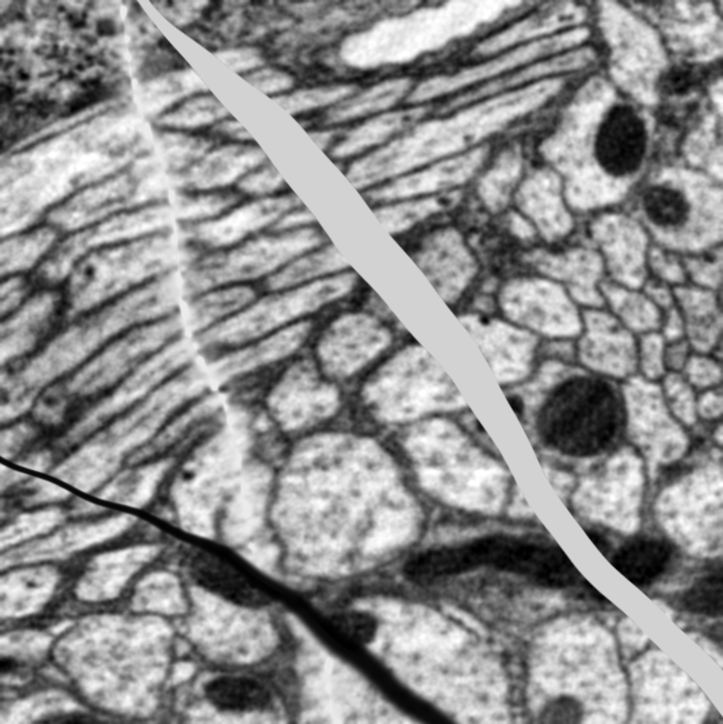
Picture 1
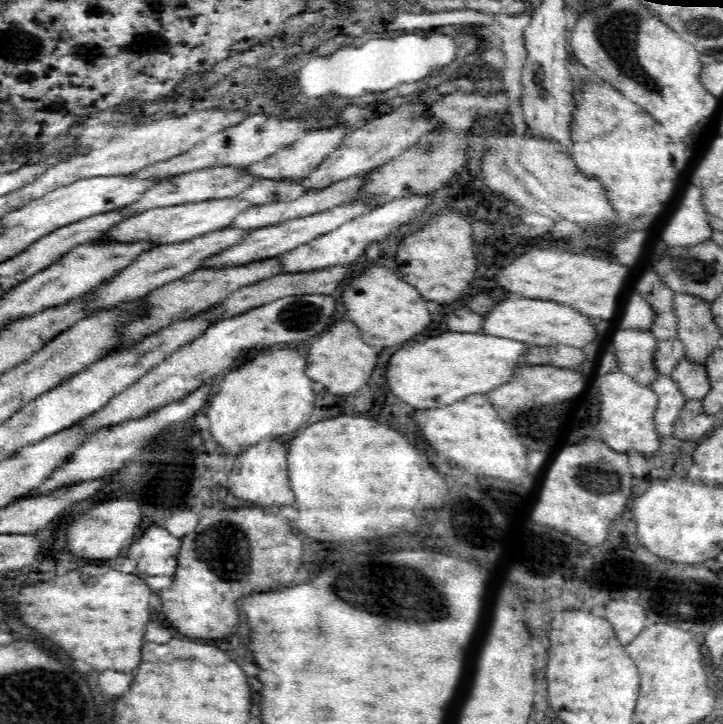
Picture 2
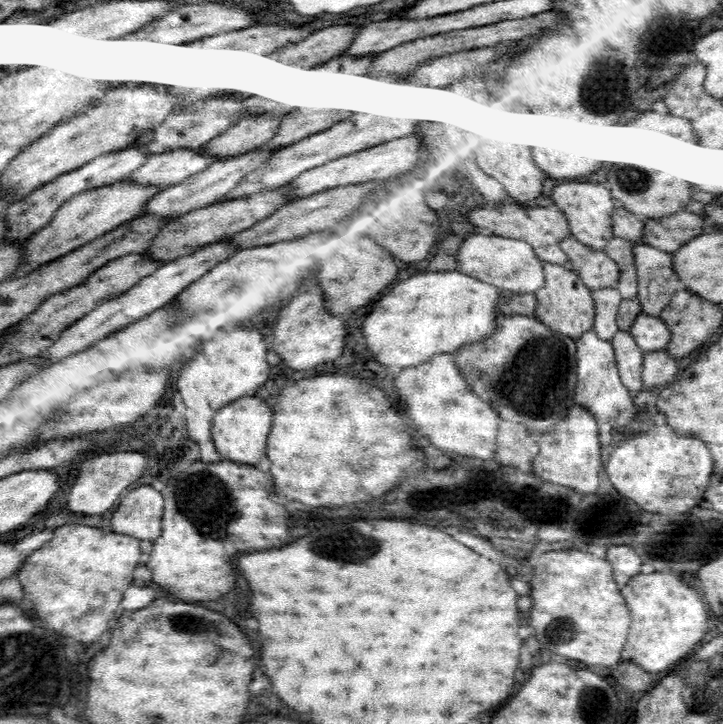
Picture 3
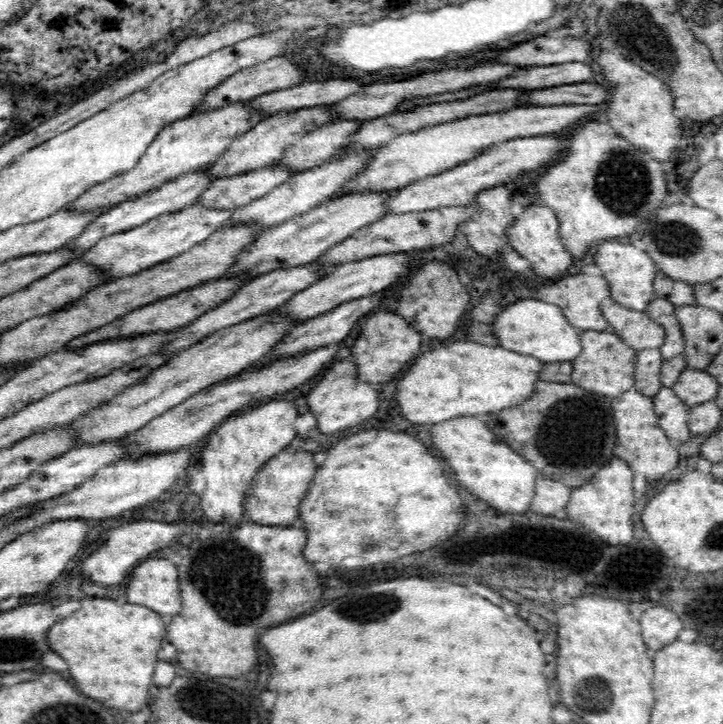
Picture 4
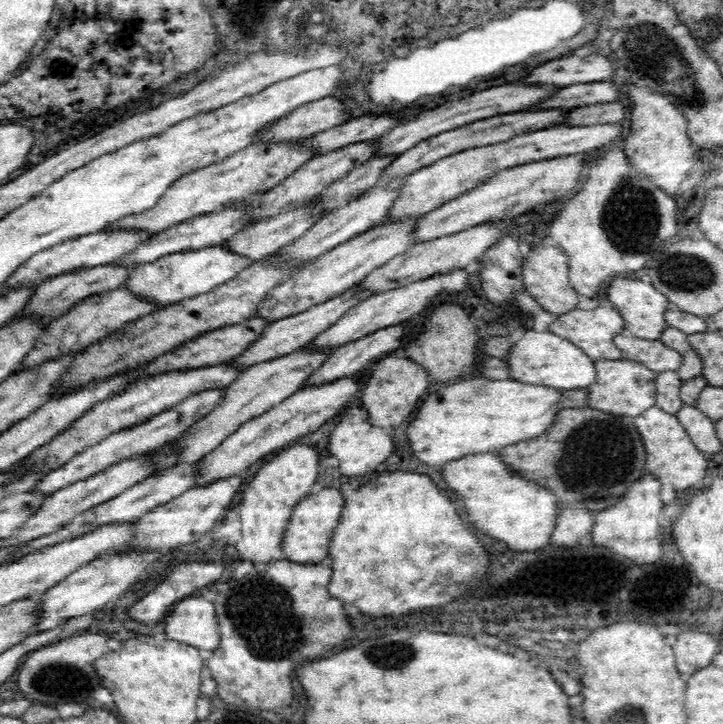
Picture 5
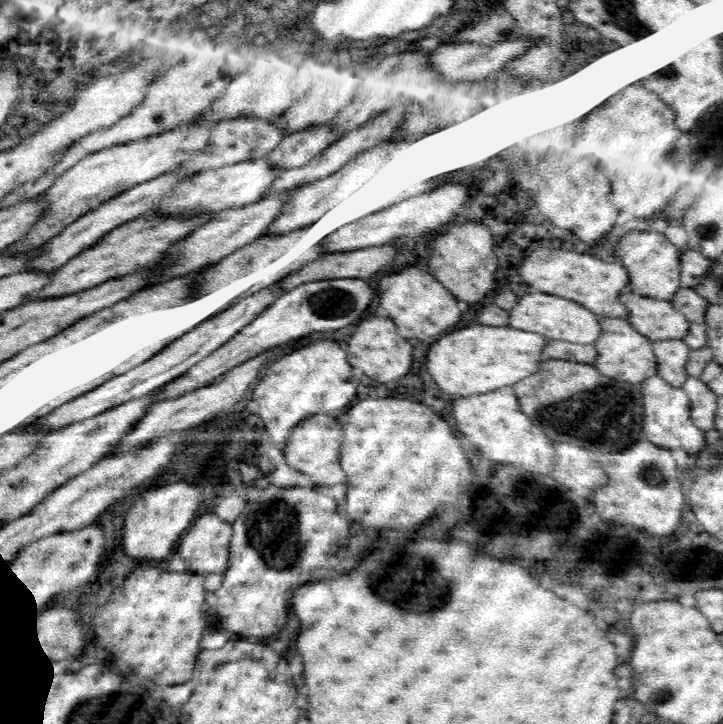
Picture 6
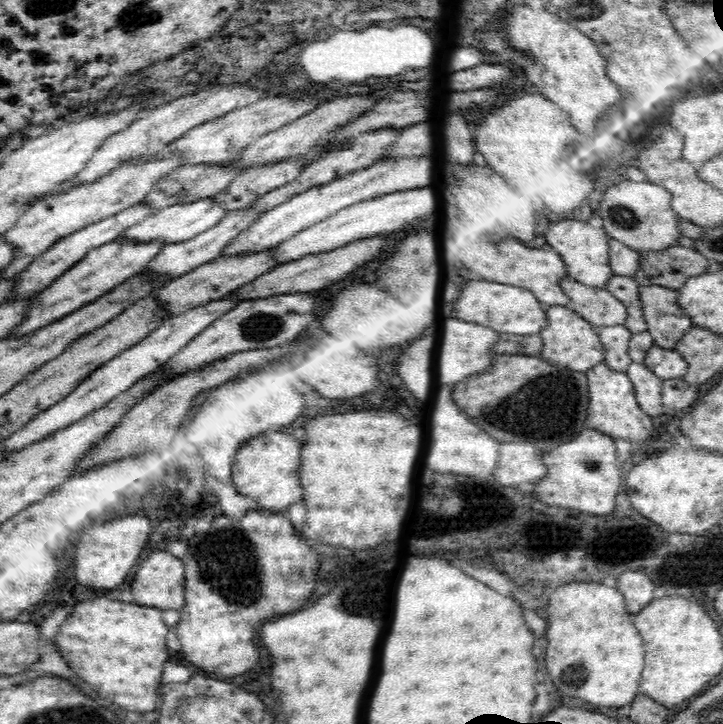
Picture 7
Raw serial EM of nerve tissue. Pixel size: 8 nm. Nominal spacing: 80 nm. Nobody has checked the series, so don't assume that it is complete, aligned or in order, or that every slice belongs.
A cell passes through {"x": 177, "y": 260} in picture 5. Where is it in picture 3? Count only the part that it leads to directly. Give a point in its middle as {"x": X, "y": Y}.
{"x": 81, "y": 219}

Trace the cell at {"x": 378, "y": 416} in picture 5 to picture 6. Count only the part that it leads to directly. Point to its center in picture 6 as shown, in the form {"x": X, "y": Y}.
{"x": 422, "y": 307}

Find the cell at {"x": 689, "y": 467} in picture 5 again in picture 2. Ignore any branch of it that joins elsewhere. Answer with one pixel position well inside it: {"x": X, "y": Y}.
{"x": 627, "y": 426}

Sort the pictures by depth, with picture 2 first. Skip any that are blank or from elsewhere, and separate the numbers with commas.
2, 6, 7, 3, 1, 4, 5

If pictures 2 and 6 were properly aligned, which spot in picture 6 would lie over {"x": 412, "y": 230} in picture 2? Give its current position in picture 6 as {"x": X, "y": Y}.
{"x": 432, "y": 222}

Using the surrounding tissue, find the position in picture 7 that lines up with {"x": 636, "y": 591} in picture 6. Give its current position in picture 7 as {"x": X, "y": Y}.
{"x": 554, "y": 574}

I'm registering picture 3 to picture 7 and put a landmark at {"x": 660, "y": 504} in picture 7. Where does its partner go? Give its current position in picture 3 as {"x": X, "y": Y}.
{"x": 634, "y": 484}

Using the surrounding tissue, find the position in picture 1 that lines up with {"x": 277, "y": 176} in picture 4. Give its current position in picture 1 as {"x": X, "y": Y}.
{"x": 254, "y": 193}

